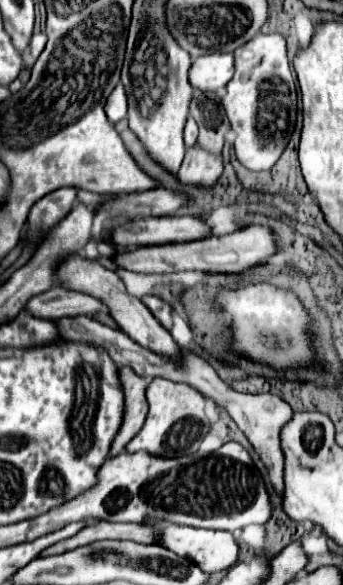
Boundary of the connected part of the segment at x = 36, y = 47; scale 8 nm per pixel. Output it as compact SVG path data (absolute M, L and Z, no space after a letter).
M38 32L38 34L32 34L32 40L30 40L30 58L36 60L40 56L40 52L44 50L46 46L46 34L44 32Z

